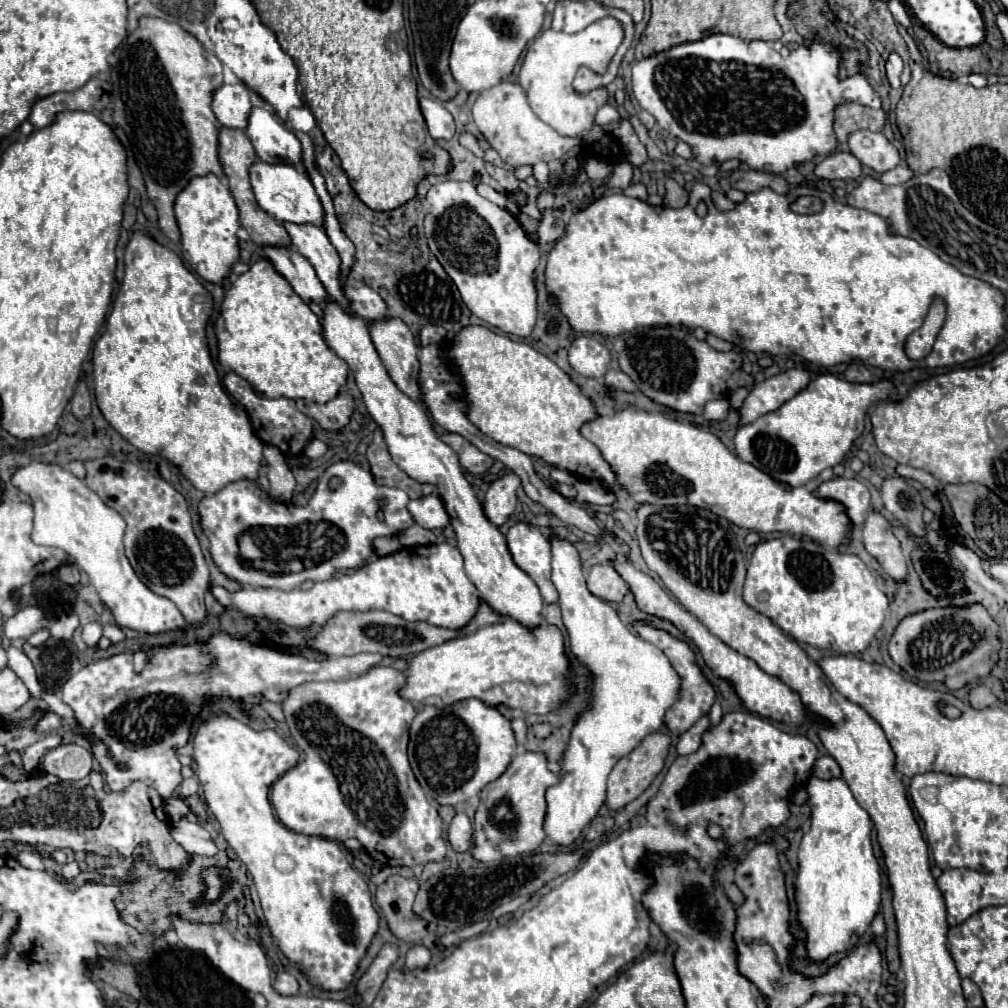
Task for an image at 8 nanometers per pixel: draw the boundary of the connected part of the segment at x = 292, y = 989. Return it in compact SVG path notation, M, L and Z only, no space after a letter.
M281 972L277 974L273 988L281 994L281 996L295 996L299 992L299 983L289 972Z

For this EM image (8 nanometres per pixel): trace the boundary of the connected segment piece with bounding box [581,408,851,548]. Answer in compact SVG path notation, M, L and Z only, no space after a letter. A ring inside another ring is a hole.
M625 408L617 410L613 416L595 416L593 420L581 426L581 434L593 442L605 462L615 472L617 484L627 490L627 494L639 504L661 504L661 506L677 506L677 504L691 504L699 508L709 508L717 516L727 518L739 528L753 530L753 532L787 532L787 534L803 534L821 544L837 548L839 544L847 542L847 532L851 528L845 508L839 502L823 500L811 494L807 488L793 488L785 486L765 472L757 470L755 466L739 460L735 454L727 450L727 446L713 436L693 424L683 424L679 420L667 418L663 414Z

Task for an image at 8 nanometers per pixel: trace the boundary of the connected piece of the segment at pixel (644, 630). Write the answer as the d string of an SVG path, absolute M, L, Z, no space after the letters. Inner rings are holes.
M637 622L637 624L633 624L633 626L635 626L637 634L639 634L645 642L651 642L651 644L655 644L659 650L663 650L663 654L669 658L671 666L675 668L675 672L677 672L679 678L681 678L679 700L667 710L667 714L665 714L665 724L667 724L667 728L669 728L673 734L683 734L683 732L687 732L701 716L707 716L707 714L709 714L709 710L711 710L711 706L713 706L713 702L715 702L715 690L713 690L713 686L709 684L709 680L703 676L703 672L699 670L699 666L695 664L695 654L693 654L693 650L691 650L685 642L681 642L681 640L673 638L671 634L667 634L665 630L657 630L657 628L653 628L653 626L645 624L645 622Z

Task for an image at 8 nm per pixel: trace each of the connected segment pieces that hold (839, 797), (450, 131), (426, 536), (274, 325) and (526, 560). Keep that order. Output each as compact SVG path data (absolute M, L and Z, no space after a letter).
M810 778L806 790L809 792L809 806L811 806L811 828L803 836L799 846L795 904L799 926L805 930L807 956L813 962L821 962L827 960L831 954L851 950L865 934L865 930L871 926L871 920L875 918L881 906L881 867L871 844L871 818L857 804L845 780Z
M419 98L419 106L427 124L429 134L435 140L449 140L455 134L453 116L447 112L441 100L435 98Z
M419 524L409 526L407 530L397 534L401 546L429 546L435 542L435 534L427 528L421 528Z
M265 258L237 276L215 320L219 364L233 370L265 398L303 398L317 404L333 400L347 382L347 364L325 344L321 322Z
M517 522L507 532L507 548L513 562L527 572L539 586L547 604L557 602L557 590L551 582L551 544L537 526Z

